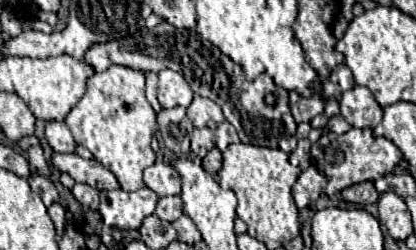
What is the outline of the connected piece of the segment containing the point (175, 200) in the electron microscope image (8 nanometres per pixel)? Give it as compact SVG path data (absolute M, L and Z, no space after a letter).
M161 197L155 209L155 215L163 221L175 221L183 215L183 201L181 197Z

